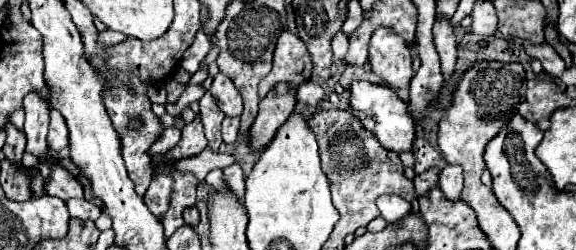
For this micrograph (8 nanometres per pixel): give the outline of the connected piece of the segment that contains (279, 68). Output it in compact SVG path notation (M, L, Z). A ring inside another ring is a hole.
M283 31L277 41L273 71L259 83L259 99L263 99L277 83L287 83L291 89L301 87L311 79L313 63L305 43L291 31Z

